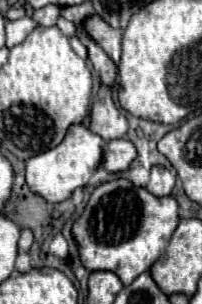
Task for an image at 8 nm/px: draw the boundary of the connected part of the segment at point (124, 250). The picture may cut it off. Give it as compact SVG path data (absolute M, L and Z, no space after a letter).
M117 178L93 190L83 214L73 224L73 238L79 246L81 264L87 270L115 272L127 286L163 254L177 222L177 202L173 196L157 198L129 180Z

